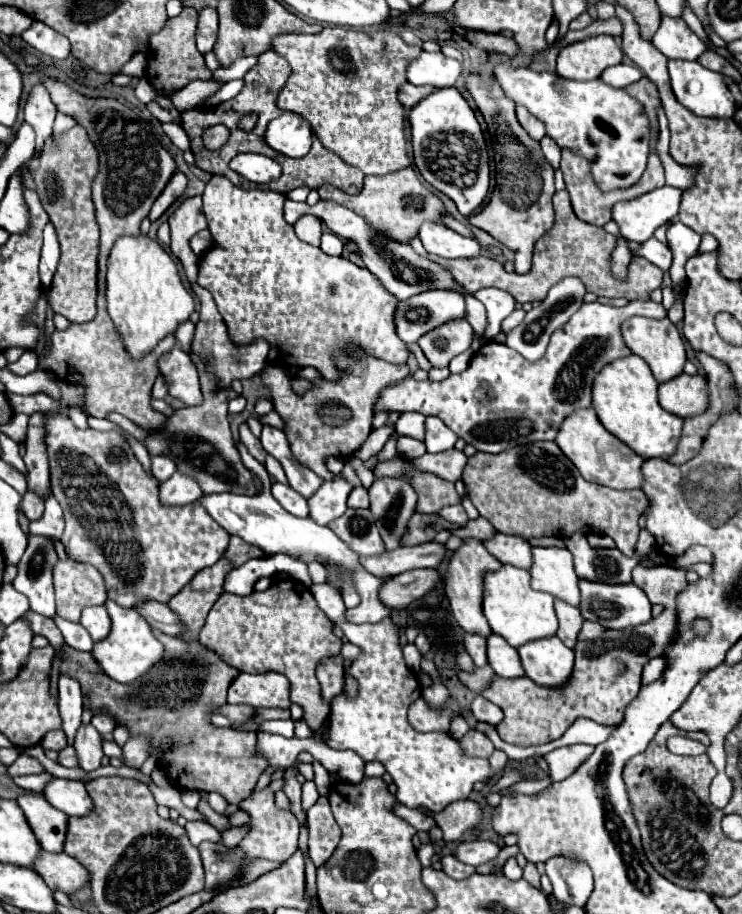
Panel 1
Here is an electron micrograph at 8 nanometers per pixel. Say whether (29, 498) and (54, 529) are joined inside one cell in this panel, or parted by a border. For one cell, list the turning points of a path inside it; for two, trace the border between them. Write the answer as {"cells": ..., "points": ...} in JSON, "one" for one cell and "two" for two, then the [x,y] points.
{"cells":"two","points":[[30,522],[41,519],[41,516],[45,511],[45,502]]}

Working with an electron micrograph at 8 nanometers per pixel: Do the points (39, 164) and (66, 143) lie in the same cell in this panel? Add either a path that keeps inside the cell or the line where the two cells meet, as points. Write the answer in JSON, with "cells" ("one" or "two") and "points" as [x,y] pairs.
{"cells":"one","points":[[56,156]]}

